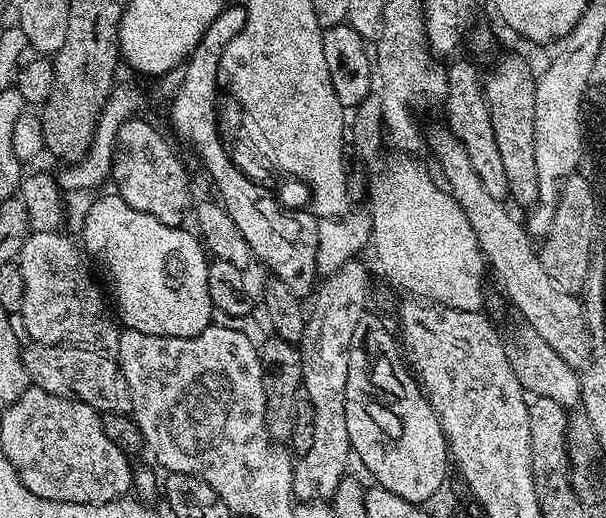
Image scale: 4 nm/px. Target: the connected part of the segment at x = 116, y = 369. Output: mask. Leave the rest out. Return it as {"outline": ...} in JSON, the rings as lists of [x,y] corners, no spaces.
{"outline":[[[51,343],[30,345],[22,351],[22,363],[33,386],[44,389],[61,399],[75,399],[84,405],[92,405],[100,413],[127,413],[132,408],[132,393],[128,381],[124,381],[122,368],[109,354],[94,351],[90,347],[76,347]]]}

